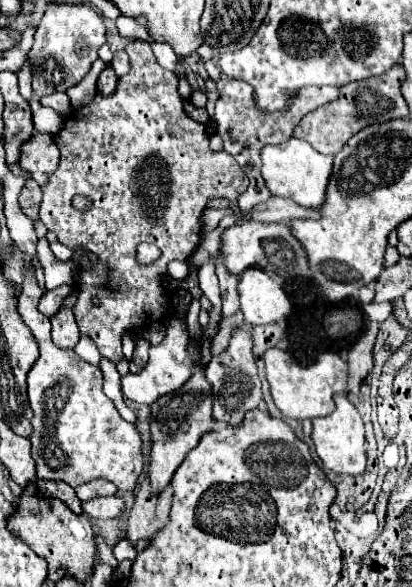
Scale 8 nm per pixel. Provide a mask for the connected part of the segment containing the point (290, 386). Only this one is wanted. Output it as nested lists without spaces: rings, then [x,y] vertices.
[[[271,348],[265,352],[265,376],[275,406],[283,416],[305,420],[319,418],[333,412],[333,394],[345,392],[347,386],[347,362],[335,352],[321,352],[313,364],[301,366],[289,352],[281,348]]]

